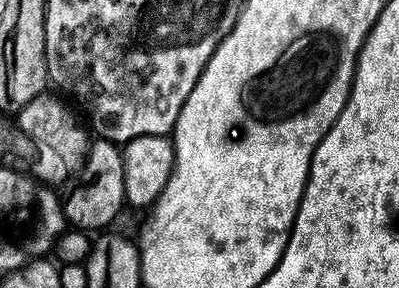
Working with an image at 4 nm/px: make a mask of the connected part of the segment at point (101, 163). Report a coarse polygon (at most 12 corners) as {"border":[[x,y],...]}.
{"border":[[91,144],[80,183],[62,199],[75,230],[100,233],[125,210],[124,157]]}

